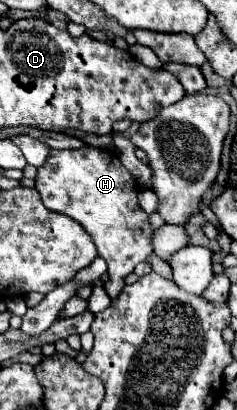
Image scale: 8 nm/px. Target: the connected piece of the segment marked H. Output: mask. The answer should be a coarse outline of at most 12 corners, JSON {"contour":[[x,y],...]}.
{"contour":[[50,151],[36,191],[108,263],[112,303],[152,253],[114,151]]}

